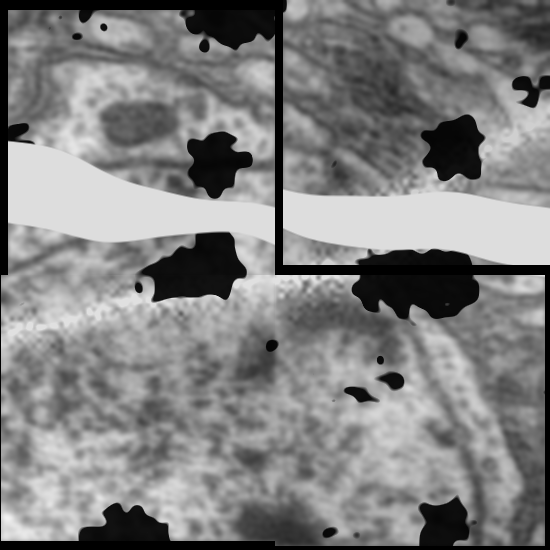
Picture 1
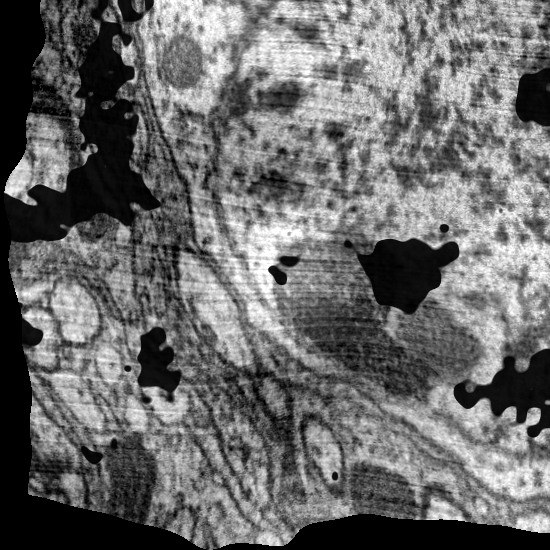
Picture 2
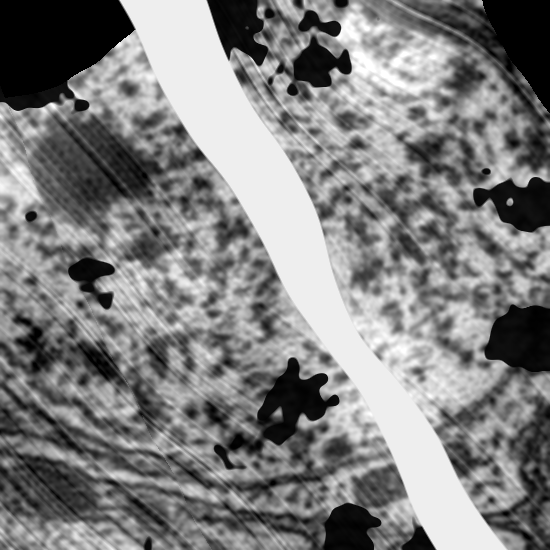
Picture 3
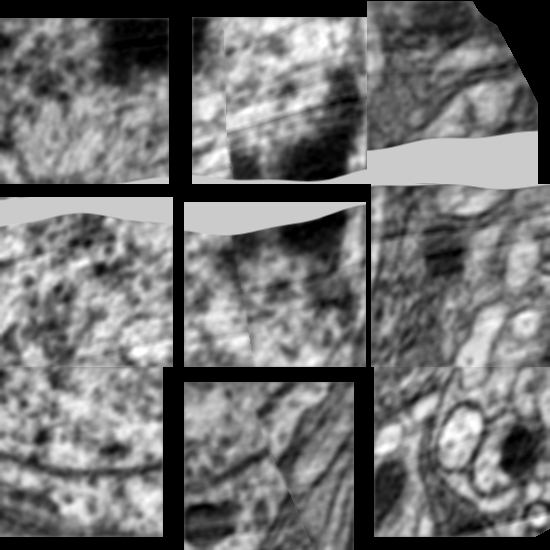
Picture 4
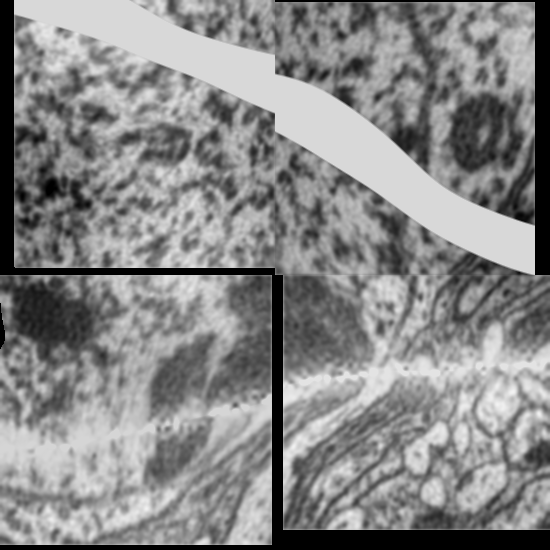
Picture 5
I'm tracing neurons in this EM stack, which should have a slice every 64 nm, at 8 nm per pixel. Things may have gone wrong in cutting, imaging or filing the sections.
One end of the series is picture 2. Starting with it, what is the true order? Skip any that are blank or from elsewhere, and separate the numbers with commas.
2, 5, 4, 1, 3

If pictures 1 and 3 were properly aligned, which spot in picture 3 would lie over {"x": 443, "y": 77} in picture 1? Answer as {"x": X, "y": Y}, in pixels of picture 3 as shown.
{"x": 91, "y": 549}

